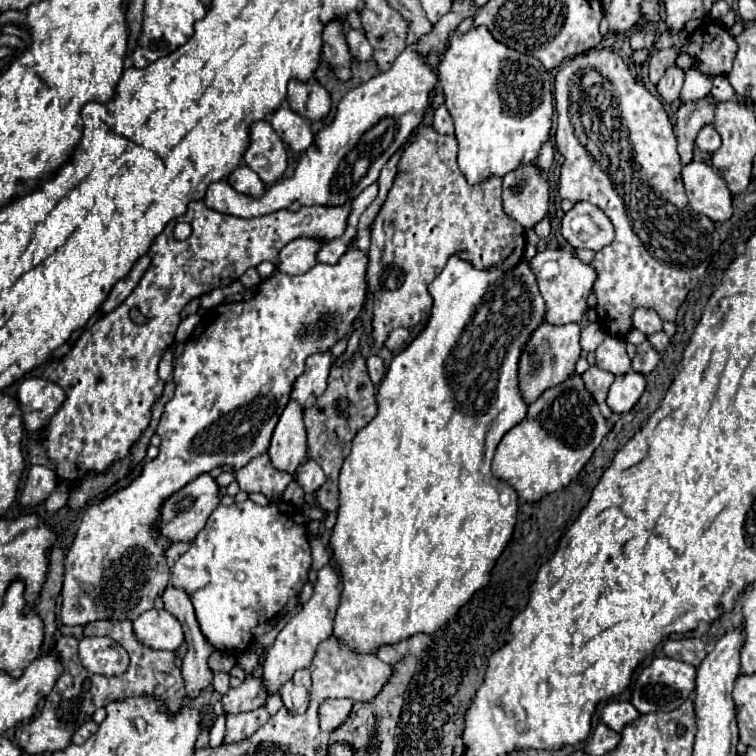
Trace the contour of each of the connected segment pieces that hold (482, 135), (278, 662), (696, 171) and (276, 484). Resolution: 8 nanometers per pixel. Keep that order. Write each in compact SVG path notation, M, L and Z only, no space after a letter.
M471 27L467 33L453 31L443 59L437 65L439 83L445 93L445 107L455 123L455 137L459 141L459 169L465 179L475 185L489 175L507 175L521 163L535 163L541 145L549 139L553 117L551 77L543 63L531 55L523 55L491 37L487 27Z
M333 565L319 569L313 597L301 607L301 611L297 615L293 615L287 621L287 625L279 631L273 647L267 651L265 665L263 665L263 679L265 679L265 687L269 691L269 695L277 693L293 677L295 671L309 667L317 645L333 635L333 621L335 621L335 613L339 607L339 595L341 595L341 591L339 591L337 569Z
M697 161L685 165L683 183L695 213L707 215L713 223L723 223L733 215L731 191L713 167Z
M267 453L255 457L249 465L239 469L235 477L237 477L241 491L263 493L269 501L279 501L287 485L293 481L289 473L279 471L271 465L271 459Z

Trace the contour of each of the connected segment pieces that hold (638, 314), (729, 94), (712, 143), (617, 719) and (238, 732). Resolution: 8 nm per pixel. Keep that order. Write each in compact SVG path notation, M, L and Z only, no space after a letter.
M637 307L631 315L633 319L633 329L641 331L643 335L653 335L657 331L661 331L661 319L653 309L645 309L645 307Z
M717 77L717 85L711 89L711 97L715 97L717 101L731 101L731 99L741 99L735 91L733 91L733 87L731 87L731 83L725 79L725 77Z
M705 125L705 127L697 133L695 145L697 145L701 151L705 151L705 153L713 153L715 149L719 149L721 137L719 137L719 133L717 133L711 125Z
M629 701L607 703L601 711L601 723L605 723L609 729L613 729L617 733L637 717L639 717L639 711Z
M265 707L247 711L247 713L235 713L227 717L227 733L225 743L237 743L249 735L253 735L261 725L269 721L269 711Z

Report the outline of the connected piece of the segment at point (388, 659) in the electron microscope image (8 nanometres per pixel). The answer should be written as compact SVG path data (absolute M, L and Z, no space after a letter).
M383 645L375 651L375 655L383 661L383 663L395 663L399 659L399 653L391 647L391 645Z

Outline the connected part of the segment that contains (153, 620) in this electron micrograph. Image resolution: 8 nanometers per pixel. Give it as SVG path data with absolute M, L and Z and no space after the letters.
M151 609L133 621L133 631L151 649L177 651L183 645L181 623L165 609Z

